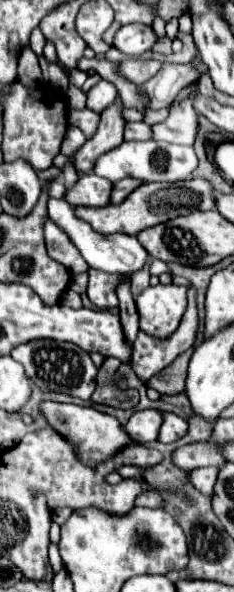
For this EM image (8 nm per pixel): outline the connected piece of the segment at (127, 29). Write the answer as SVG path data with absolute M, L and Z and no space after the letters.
M127 24L117 32L113 46L129 56L141 56L143 52L151 50L155 42L157 42L157 34L151 26Z

